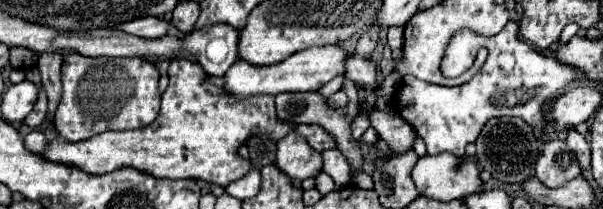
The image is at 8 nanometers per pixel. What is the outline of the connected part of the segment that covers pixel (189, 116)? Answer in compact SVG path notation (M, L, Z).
M178 56L170 62L170 84L162 94L160 112L152 124L140 130L96 134L80 142L66 142L62 136L56 136L42 156L52 162L74 164L90 174L106 174L120 166L134 166L156 178L192 178L228 186L248 174L248 160L238 154L238 148L252 136L278 142L286 134L296 132L318 152L336 148L336 140L322 126L298 124L292 128L282 122L276 114L272 96L232 102L218 86L208 84L204 76L206 72L198 62Z

